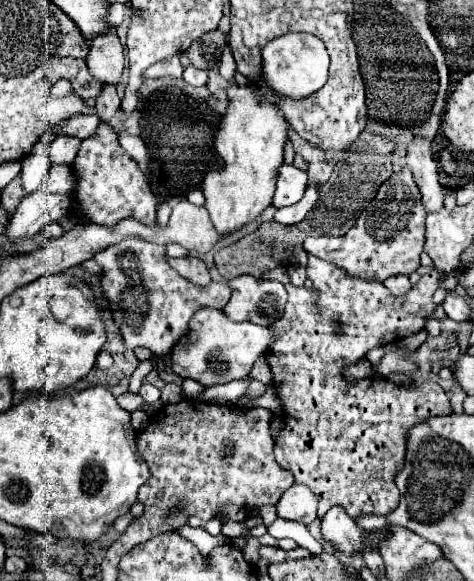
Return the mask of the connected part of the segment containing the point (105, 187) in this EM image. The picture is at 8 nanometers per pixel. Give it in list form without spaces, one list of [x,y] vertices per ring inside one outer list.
[[[101,123],[97,133],[83,139],[81,149],[71,165],[77,179],[77,205],[73,207],[73,217],[101,225],[115,225],[125,217],[135,217],[141,223],[151,225],[155,221],[155,197],[147,185],[147,179],[135,159],[131,159],[117,141],[117,133]]]

